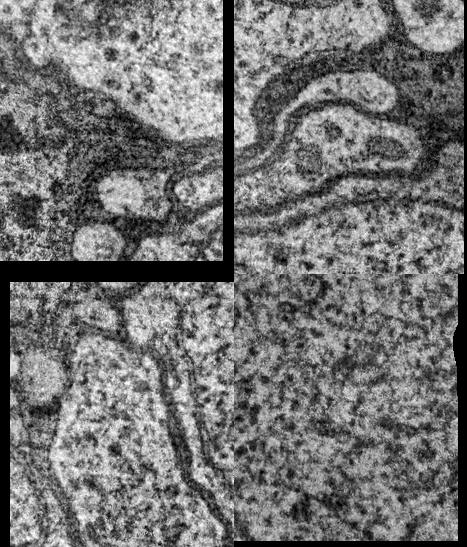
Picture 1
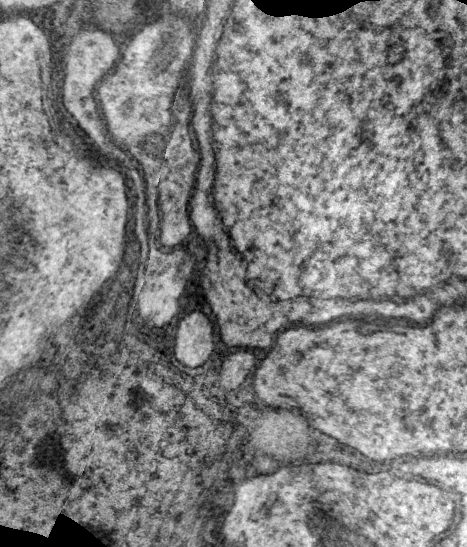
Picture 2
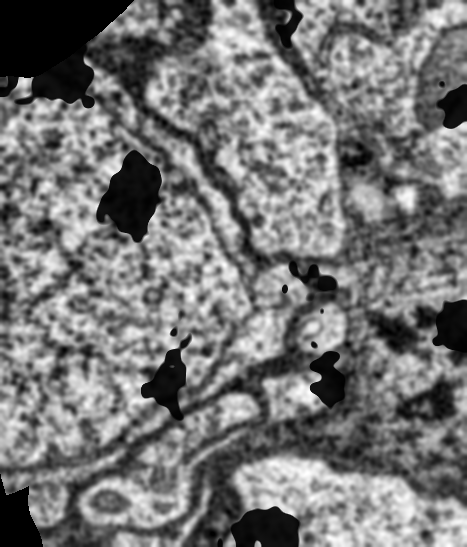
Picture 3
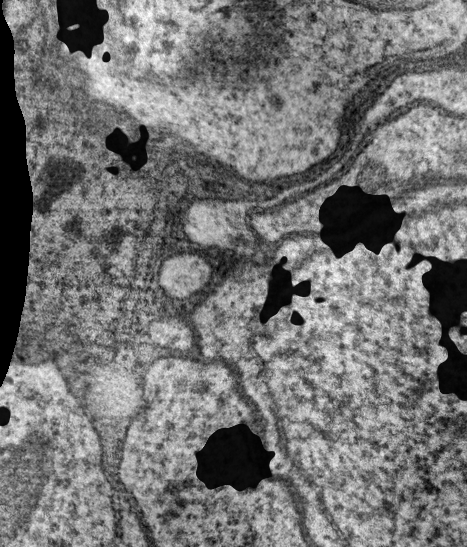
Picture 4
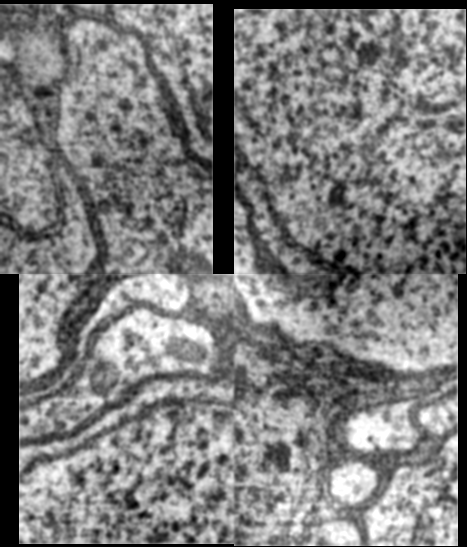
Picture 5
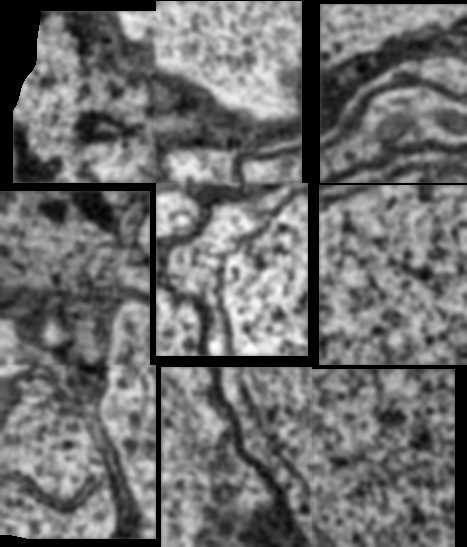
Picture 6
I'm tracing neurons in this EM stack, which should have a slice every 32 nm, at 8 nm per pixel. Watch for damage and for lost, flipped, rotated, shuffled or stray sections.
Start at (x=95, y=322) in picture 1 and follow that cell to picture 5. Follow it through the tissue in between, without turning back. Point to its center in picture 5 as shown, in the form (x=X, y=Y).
(x=338, y=533)

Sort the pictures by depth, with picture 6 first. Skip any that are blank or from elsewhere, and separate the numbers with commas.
6, 3, 1, 5, 2, 4

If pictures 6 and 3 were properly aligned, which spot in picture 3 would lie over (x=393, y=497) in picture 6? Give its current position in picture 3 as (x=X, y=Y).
(x=15, y=148)

